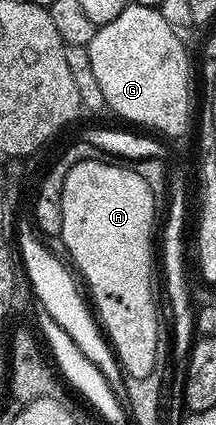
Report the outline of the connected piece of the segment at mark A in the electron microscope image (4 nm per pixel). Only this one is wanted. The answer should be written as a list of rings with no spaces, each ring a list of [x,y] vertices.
[[[123,163],[80,164],[80,168],[68,176],[68,189],[62,190],[62,230],[59,235],[66,238],[71,263],[76,263],[75,271],[84,280],[92,280],[92,292],[96,292],[92,304],[99,312],[104,312],[106,330],[112,332],[112,339],[120,348],[127,374],[133,373],[138,378],[152,368],[152,355],[156,352],[156,328],[160,324],[156,318],[153,278],[148,273],[148,260],[154,255],[156,223],[158,216],[150,214],[148,191],[142,190],[142,182],[135,180],[132,169]]]

